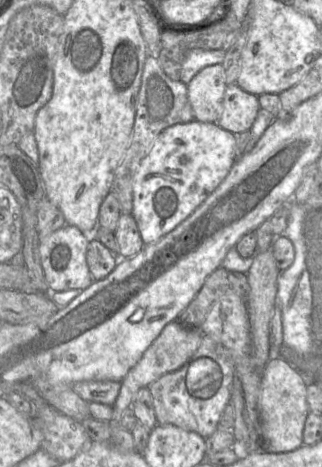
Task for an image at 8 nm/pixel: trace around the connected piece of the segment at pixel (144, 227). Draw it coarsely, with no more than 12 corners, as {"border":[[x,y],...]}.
{"border":[[164,129],[133,178],[144,245],[190,216],[236,160],[236,135]]}

